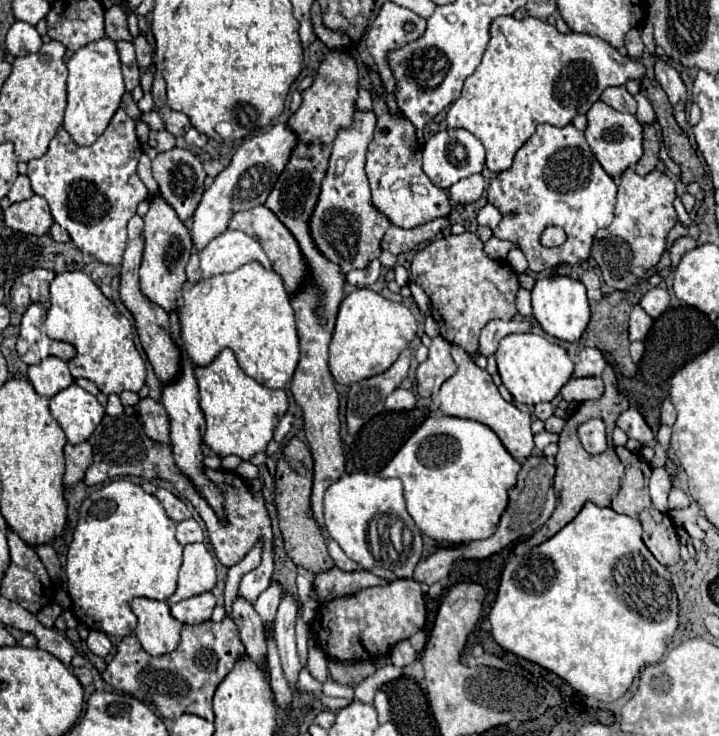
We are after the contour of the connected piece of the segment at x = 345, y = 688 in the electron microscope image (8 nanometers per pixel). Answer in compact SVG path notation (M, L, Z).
M328 681L328 691L326 691L326 695L352 699L352 697L354 697L354 687L352 687L352 685L336 685L336 681Z

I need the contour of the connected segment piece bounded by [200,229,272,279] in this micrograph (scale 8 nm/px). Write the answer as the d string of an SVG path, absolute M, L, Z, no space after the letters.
M230 229L214 237L200 253L200 267L202 267L204 279L234 271L250 261L258 261L266 269L272 267L264 249L254 237L248 237L242 231L230 231Z

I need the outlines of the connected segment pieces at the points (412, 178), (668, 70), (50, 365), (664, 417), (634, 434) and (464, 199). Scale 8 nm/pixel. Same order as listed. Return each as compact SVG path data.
M386 111L378 117L374 139L366 153L366 175L372 189L372 205L396 227L412 229L446 217L452 209L446 191L432 185L422 171L422 145L418 143L416 127L402 115Z
M658 61L654 65L654 71L656 71L656 81L666 91L672 107L686 105L686 101L688 101L688 89L686 89L680 73L674 67L670 67L668 63L664 63L664 61Z
M46 357L38 365L28 367L28 379L34 385L36 393L48 399L74 383L66 361L58 357Z
M667 398L663 401L660 410L660 422L672 426L676 421L676 412L672 402Z
M628 409L624 411L620 417L618 417L618 423L616 423L630 439L636 439L640 441L642 445L646 445L648 441L652 441L656 435L654 431L646 425L644 417L636 411L636 409Z
M482 175L466 177L466 179L462 179L450 187L450 199L454 203L460 203L460 205L476 203L482 197L484 187L486 187L486 183L484 183Z

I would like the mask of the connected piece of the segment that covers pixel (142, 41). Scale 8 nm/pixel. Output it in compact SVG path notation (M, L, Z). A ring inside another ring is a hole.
M138 35L134 39L134 47L136 47L136 59L138 59L138 65L140 65L140 71L146 71L152 65L152 55L150 55L150 47L148 47L146 37Z

